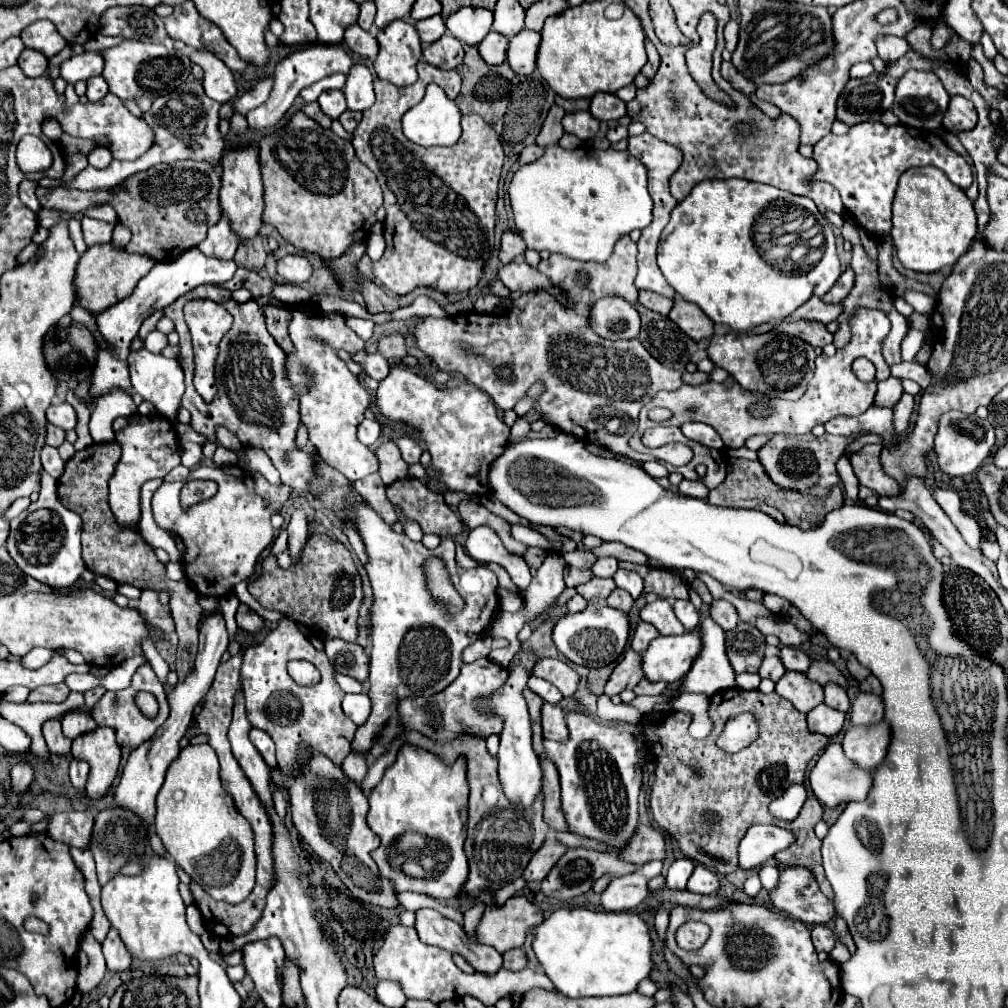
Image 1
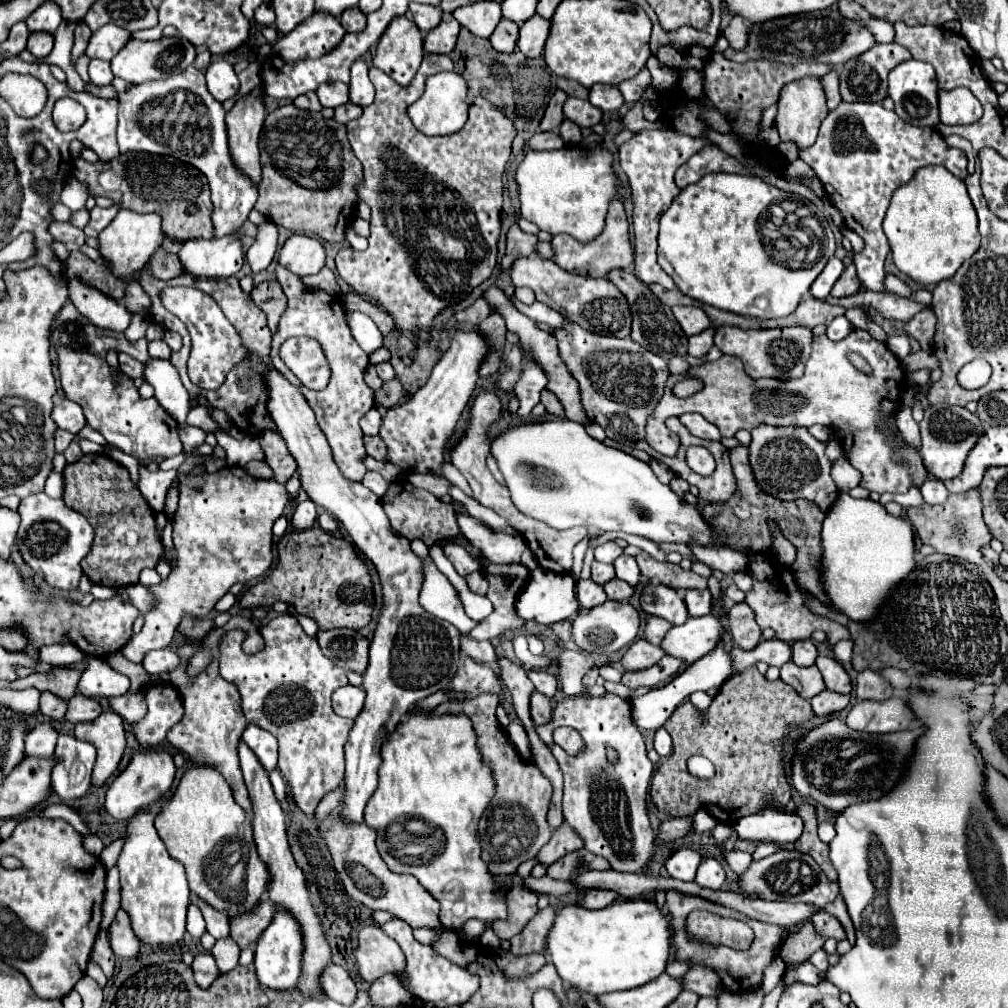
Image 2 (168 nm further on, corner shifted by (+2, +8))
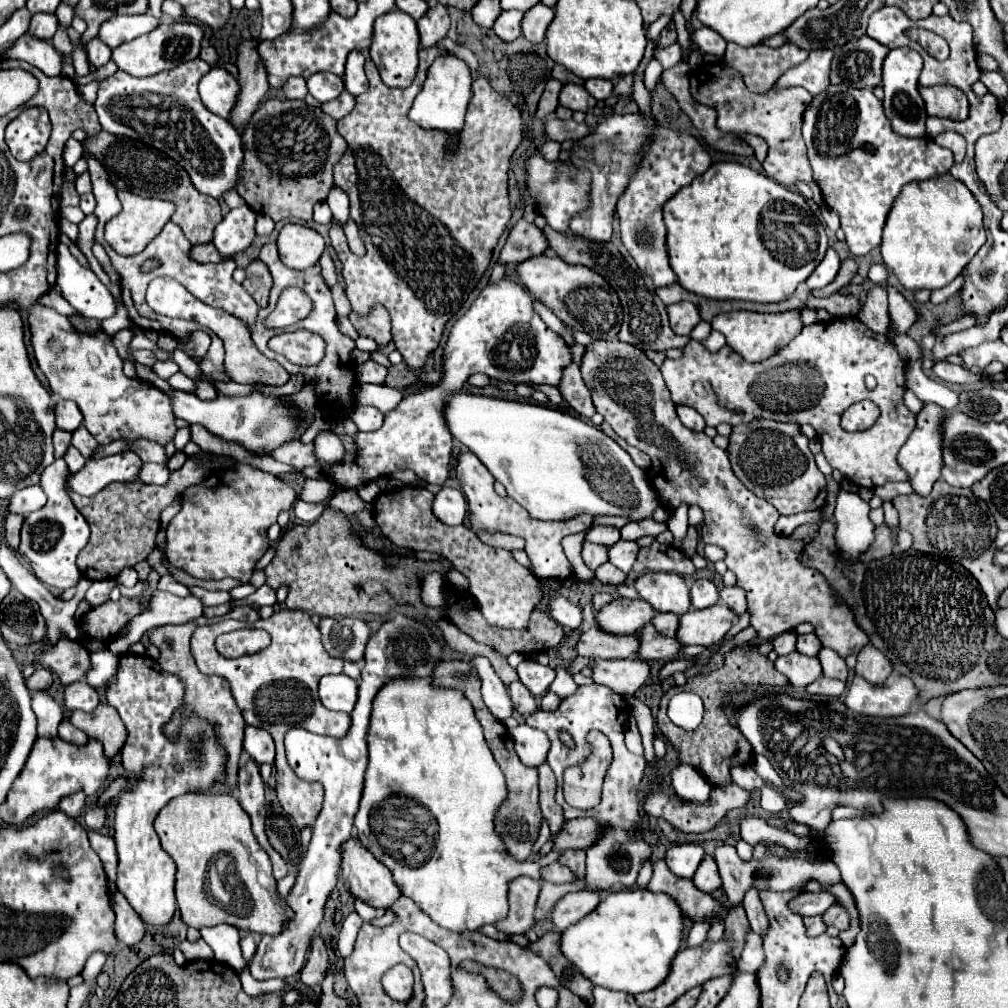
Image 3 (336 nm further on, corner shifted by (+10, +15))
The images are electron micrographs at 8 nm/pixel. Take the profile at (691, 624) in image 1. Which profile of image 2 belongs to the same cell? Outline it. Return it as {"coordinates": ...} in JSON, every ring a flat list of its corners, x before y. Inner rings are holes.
{"coordinates":[[690,589,686,593,686,607,688,607,690,617,702,617,702,615,712,613,712,605,714,605,714,597,710,595,708,589,704,591]]}

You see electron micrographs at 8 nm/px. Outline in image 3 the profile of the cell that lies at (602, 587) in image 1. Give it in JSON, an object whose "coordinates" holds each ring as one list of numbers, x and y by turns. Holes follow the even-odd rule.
{"coordinates":[[584,542,584,548,582,548,582,558,584,558,584,564,596,572,598,566,602,566,604,562,608,562,608,550,598,546,598,544,590,544,590,542]]}

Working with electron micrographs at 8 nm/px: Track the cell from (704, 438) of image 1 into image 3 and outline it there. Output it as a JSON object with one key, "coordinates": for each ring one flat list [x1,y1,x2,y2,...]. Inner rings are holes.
{"coordinates":[[676,406,676,412,678,412,678,418,682,420,682,424,690,430,696,430,696,432,702,432,706,428,704,424,704,418,690,406]]}

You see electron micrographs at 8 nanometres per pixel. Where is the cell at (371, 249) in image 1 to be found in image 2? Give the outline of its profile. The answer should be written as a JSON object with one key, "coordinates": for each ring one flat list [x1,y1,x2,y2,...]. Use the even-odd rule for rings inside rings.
{"coordinates":[[352,226,348,227,346,231,346,241,348,241,348,243,350,243,350,247,352,247,352,249,356,249,356,251,364,251,364,249,368,247,368,239,364,239,364,237,356,235]]}

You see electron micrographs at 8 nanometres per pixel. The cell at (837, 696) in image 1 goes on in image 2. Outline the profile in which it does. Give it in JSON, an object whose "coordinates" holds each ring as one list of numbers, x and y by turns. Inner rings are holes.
{"coordinates":[[820,655,816,659,816,665,818,665,818,669,824,677,824,683,830,691,836,691,836,693,850,693,852,691,850,675,836,659,832,659,828,655]]}

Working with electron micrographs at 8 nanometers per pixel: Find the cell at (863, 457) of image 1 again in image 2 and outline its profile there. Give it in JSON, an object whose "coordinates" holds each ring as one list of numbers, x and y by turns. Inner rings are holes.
{"coordinates":[[852,331,846,339,842,341,830,341,828,337,814,337,812,339,812,353,810,359,806,361,806,369,804,375,798,379,750,379,742,367,740,359,734,359,734,355,722,355,718,361,712,363,704,363,700,367,690,367,686,373,682,375,670,375,668,383,666,383,666,391,662,401,658,403,654,415,648,419,646,425,646,439,648,443,662,455,674,455,678,449,678,439,676,435,670,435,670,431,666,429,664,421,666,417,672,415,682,415,682,413,700,413,706,421,714,423,716,427,720,427,722,437,734,437,736,431,746,429,754,429,758,425,780,425,780,427,810,427,814,423,824,425,828,429,832,429,836,435,846,435,846,459,850,461,850,465,854,469,858,469,862,473,862,481,860,485,866,487,868,491,876,491,876,493,906,493,910,487,920,487,926,481,926,469,922,465,920,453,908,445,902,439,902,463,894,459,894,449,888,443,888,437,884,435,884,427,880,423,880,415,888,417,888,425,890,429,898,435,898,427,896,427,896,413,900,411,900,387,902,387,902,377,904,377,904,385,906,385,906,371,902,371,900,359,896,359,896,355,886,347,886,343,876,341,874,337,870,337,866,331],[848,351,856,351,860,353,874,369,874,375,864,375,860,373,846,357],[686,377,700,377,704,381,704,389,690,395,690,397,676,397,672,393,672,387,676,381,682,381]]}

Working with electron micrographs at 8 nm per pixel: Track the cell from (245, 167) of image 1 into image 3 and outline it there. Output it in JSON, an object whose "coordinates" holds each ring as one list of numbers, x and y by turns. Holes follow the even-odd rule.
{"coordinates":[[246,40,240,44,238,50,238,100,230,112,230,124,238,132,244,130,244,124,252,118,256,108,260,106,264,94,268,92,268,80,266,80,266,70,262,68,262,62,258,60,256,52,258,40]]}

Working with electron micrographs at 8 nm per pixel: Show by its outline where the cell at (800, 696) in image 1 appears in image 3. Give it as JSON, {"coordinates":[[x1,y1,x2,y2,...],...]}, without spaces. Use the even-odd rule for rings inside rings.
{"coordinates":[[792,652,788,656,780,656,774,662,776,670,784,674,792,686,808,686,822,676,822,668,818,658,802,656,800,652]]}

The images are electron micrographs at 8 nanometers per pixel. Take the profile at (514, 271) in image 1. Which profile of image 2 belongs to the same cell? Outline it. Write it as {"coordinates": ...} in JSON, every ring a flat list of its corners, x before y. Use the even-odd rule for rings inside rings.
{"coordinates":[[538,253,522,257,512,267,512,281,516,287,530,287,536,293,536,301,552,307,568,321,578,323,582,329,606,337,630,337,630,307,626,297,608,279,594,279,578,273,564,271,550,259,542,259]]}

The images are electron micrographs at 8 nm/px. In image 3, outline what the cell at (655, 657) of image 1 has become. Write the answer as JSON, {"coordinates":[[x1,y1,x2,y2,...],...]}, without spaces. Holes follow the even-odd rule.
{"coordinates":[[724,604,690,610,678,618,676,638,684,646,712,646,726,636,734,618,736,614,730,612]]}

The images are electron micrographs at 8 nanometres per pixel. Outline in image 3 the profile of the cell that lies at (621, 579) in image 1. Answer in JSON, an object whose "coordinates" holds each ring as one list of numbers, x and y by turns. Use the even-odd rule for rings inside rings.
{"coordinates":[[618,540,618,544,614,544,608,550,610,562,616,568,620,568,624,574,628,574,632,570,632,564,636,560,636,554,638,554,638,544,636,542,624,542,624,540]]}

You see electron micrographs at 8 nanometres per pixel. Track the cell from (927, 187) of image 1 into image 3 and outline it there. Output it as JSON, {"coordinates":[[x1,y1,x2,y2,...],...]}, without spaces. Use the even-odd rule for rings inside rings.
{"coordinates":[[950,172,908,182,894,200,882,234,882,258,908,290,942,288,950,284,972,256,984,246,982,210,970,190]]}

